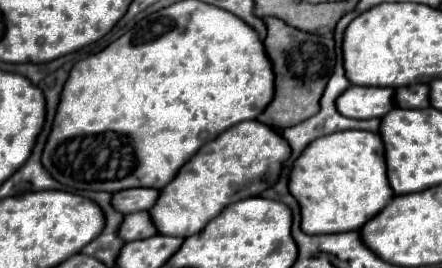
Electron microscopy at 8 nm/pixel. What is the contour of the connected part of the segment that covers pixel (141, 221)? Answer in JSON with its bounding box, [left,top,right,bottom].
[119,213,157,241]

